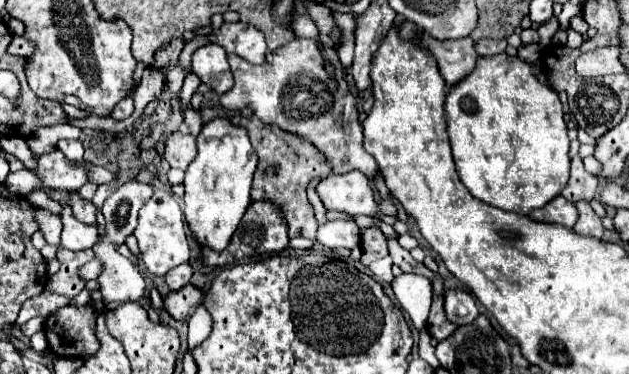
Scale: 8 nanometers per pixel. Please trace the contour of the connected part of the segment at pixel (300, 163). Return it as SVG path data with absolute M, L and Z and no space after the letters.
M236 115L234 123L248 129L252 147L256 149L258 159L260 159L258 169L254 173L254 183L252 183L252 201L260 201L260 199L276 201L286 213L290 237L314 239L316 237L316 219L314 219L314 209L306 197L306 187L312 179L324 179L332 173L324 153L320 153L310 141L306 141L294 133L282 131L276 125L262 123L256 115L250 115L250 117Z

